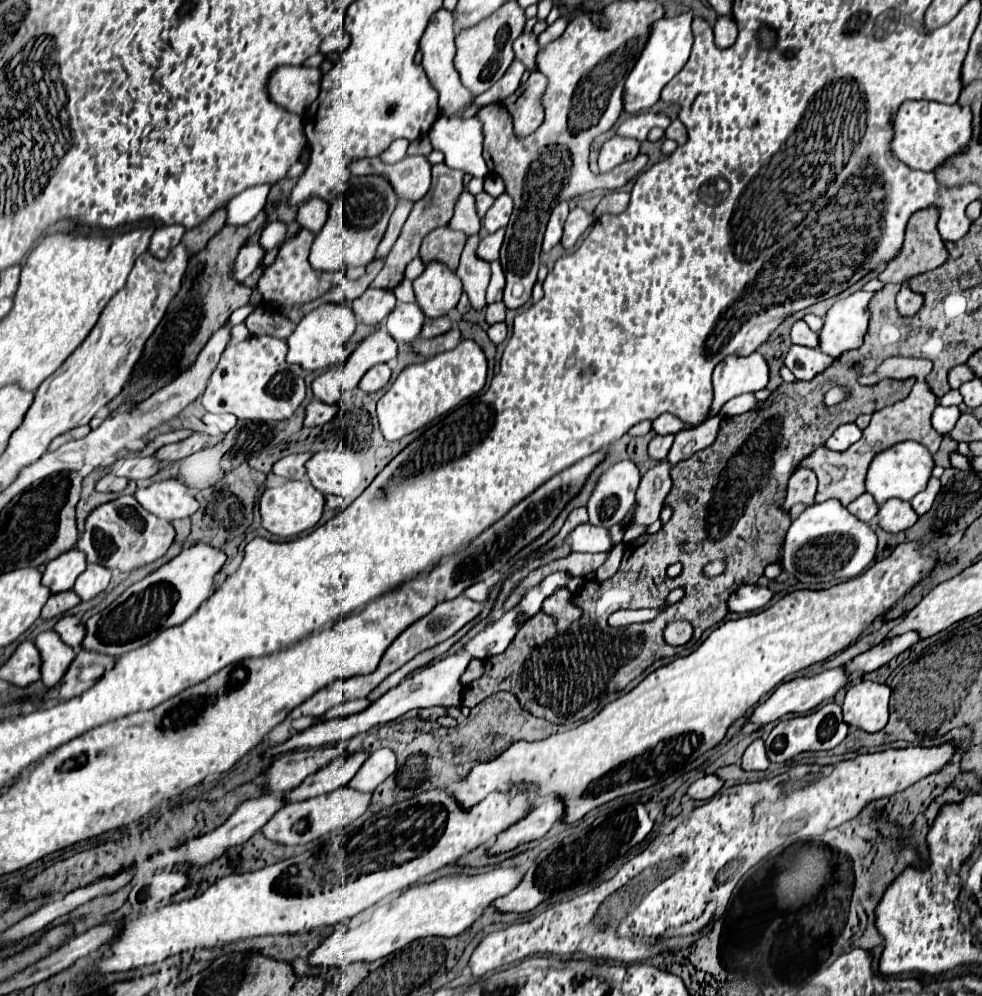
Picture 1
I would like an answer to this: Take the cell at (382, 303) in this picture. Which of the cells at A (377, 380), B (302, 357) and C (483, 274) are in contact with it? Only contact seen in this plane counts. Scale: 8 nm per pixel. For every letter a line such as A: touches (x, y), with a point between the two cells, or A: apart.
A: apart
B: touches (353, 313)
C: apart

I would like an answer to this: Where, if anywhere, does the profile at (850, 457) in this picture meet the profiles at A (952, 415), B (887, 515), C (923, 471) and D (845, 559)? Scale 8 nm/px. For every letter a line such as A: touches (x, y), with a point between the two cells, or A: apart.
A: touches (931, 423)
B: apart
C: touches (891, 447)
D: touches (829, 499)

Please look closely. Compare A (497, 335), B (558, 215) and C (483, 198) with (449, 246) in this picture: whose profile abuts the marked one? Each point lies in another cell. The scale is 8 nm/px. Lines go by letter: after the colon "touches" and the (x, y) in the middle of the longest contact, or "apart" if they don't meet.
A: apart
B: apart
C: apart

